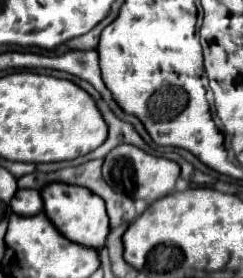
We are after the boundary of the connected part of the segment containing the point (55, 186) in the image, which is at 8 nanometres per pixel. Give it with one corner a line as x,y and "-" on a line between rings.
62,181
46,183
40,189
40,193
44,199
44,213
48,215
48,219
56,225
56,229
64,237
68,237
70,241
76,241
76,243
84,243
86,247
94,247
94,249
104,247
106,235
108,235
108,215
106,215
104,201
100,197
96,197
96,193
88,191
86,187
70,185
70,183
62,183

